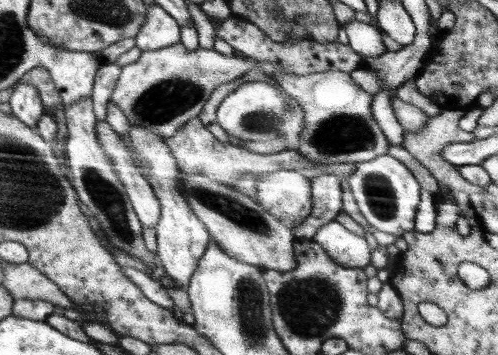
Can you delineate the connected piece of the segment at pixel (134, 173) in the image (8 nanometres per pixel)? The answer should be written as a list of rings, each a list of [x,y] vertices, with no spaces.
[[[106,120],[97,122],[98,140],[103,146],[103,152],[111,158],[111,165],[118,173],[130,203],[137,213],[138,220],[143,228],[155,230],[161,214],[161,201],[155,196],[154,189],[139,169],[133,164],[127,148],[123,146],[124,137],[111,128]]]

